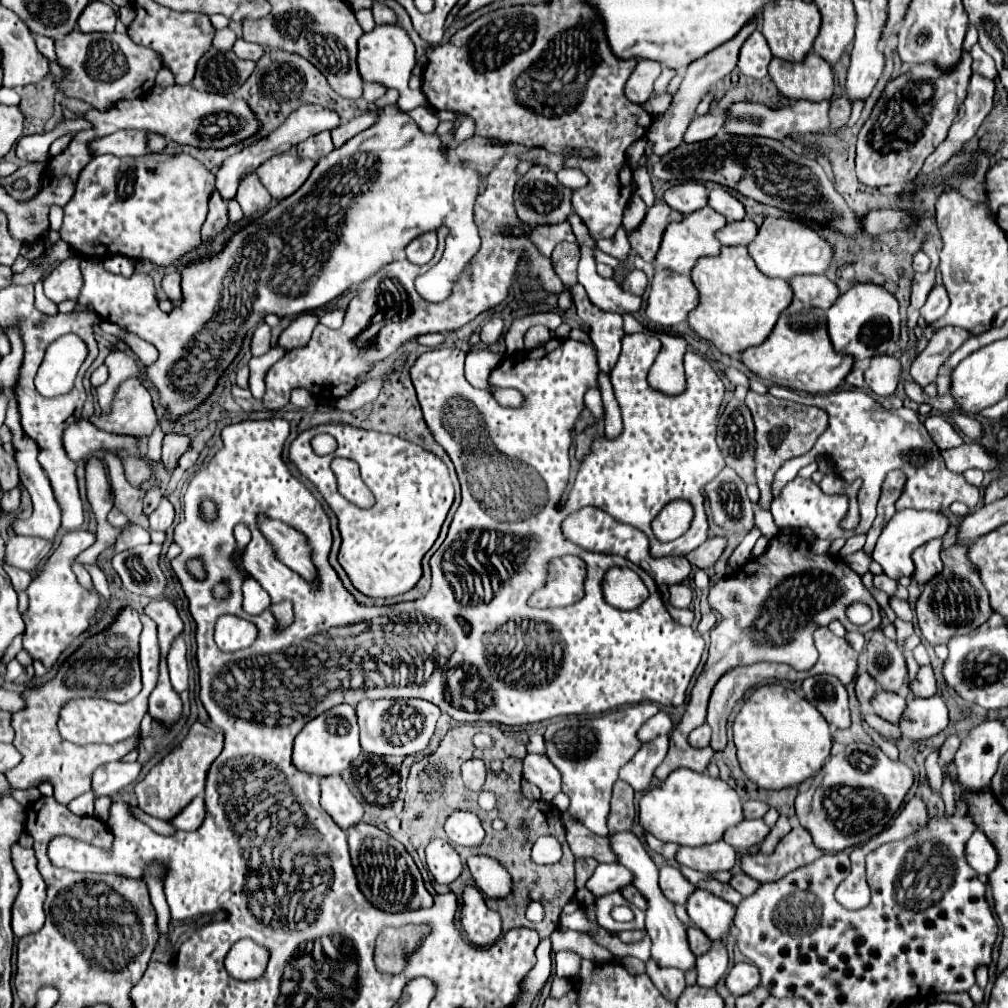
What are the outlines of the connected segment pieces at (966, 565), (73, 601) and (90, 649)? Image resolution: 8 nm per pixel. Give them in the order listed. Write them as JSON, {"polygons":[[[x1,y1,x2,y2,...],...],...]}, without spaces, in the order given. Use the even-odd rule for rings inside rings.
{"polygons":[[[955,543,949,549,943,549,943,571,921,587,921,595,917,599,917,621,923,637,931,645,947,645,957,635,969,635,993,615,989,593,983,587,977,567,971,565,967,551,967,543]],[[77,529,71,533,65,533,61,545,55,549,55,553,47,559,45,567,41,573,31,581,27,595,29,595,29,609,25,613,25,637,23,637,23,647,33,659,41,659,47,669,53,667,57,657,63,653,63,649,77,638,79,633,83,633,99,609,99,597,87,589,83,589,73,571,71,563,73,557,79,555,83,549,95,543,95,533,87,529]],[[123,607,117,615,117,619,101,633,91,635,85,639,85,643,67,657,57,675,49,681,45,681,39,687,25,689,21,693,25,701,25,709,19,713,13,713,11,725,15,729,13,745,23,755,23,761,7,771,7,779,11,787,15,789,29,789,37,787,43,781,49,781,55,787,55,799,63,805,73,801,75,797,91,791,91,773,95,767,107,763,107,761,119,761,123,755,127,755,131,749,139,747,141,737,129,737,125,741,113,743,113,745,73,745,67,743,57,729,57,719,61,707,77,697,101,697,107,701,129,701,141,691,141,671,137,663,131,663,135,659,135,639,141,635,141,621,139,613,133,607]]]}

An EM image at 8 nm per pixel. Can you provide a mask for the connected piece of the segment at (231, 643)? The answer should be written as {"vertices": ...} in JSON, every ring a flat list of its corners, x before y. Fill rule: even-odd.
{"vertices":[[221,615,215,625,215,643,221,651,231,653,239,649,247,649,259,637,259,629,235,615]]}

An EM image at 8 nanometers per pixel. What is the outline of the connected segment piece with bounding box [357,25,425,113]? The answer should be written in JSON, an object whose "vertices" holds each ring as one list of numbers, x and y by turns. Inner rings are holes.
{"vertices":[[377,25,373,31,363,33,359,37,359,73,363,77,363,81,377,81,385,87,395,87,401,93,401,99,397,101,397,107,401,111,411,111,419,105,425,103,423,93,419,91,411,91,407,87,409,77,411,77,411,69,415,65,415,47,413,41,409,39,407,31,401,25]]}

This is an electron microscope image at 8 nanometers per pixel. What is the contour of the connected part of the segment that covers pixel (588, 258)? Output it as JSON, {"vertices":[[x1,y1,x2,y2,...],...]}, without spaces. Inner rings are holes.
{"vertices":[[569,213,565,219,573,233,577,235,577,241,581,245,581,261,579,261,579,283,585,287,589,299,593,305,597,305,601,311,613,311,619,315,625,313,637,313,641,309,641,297,627,293,619,287,613,289,613,279,605,279,597,275,596,261,593,256,593,249,596,245,594,239,589,237,587,227,575,213]]}

